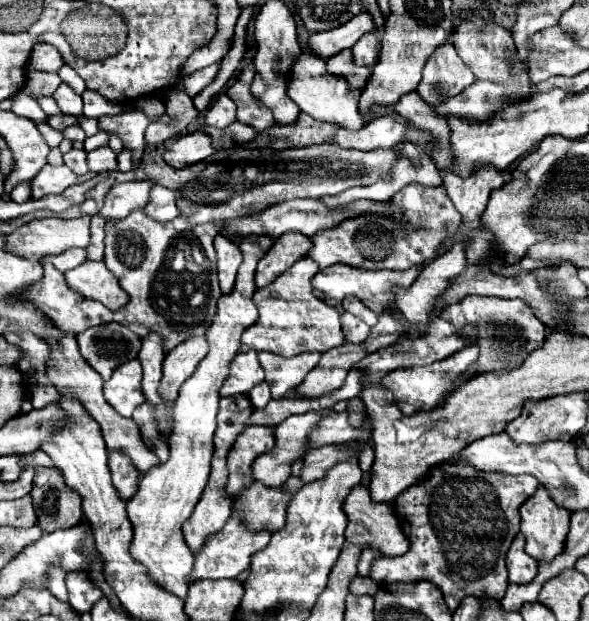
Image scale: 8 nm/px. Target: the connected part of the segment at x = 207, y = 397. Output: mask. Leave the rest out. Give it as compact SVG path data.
M245 237L239 247L243 251L243 263L237 273L235 289L231 295L223 295L217 303L217 319L207 329L205 339L209 343L207 355L197 365L195 373L181 385L179 397L173 405L173 435L169 439L171 457L155 465L139 483L139 491L127 503L129 519L135 527L135 535L131 541L131 555L139 559L151 573L151 577L173 591L177 597L187 597L187 575L193 571L193 553L187 547L181 525L191 517L205 483L211 471L213 457L213 431L215 431L215 415L219 409L219 389L223 381L229 377L229 365L235 359L241 347L241 333L251 327L257 319L257 307L253 305L255 285L255 269L259 259L269 251L273 239L269 237Z

